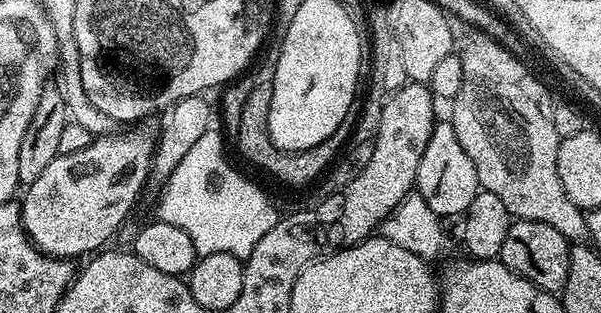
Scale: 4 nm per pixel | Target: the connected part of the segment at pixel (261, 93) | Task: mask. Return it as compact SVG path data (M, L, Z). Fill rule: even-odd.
M261 70L259 84L253 89L251 96L245 100L245 109L241 113L241 127L237 136L239 151L255 167L260 167L267 175L272 175L279 183L287 187L303 187L306 183L314 184L334 164L337 156L344 150L349 139L346 126L341 126L321 145L313 145L313 149L304 151L279 151L267 132L269 119L269 101L273 99L273 81L271 71Z

